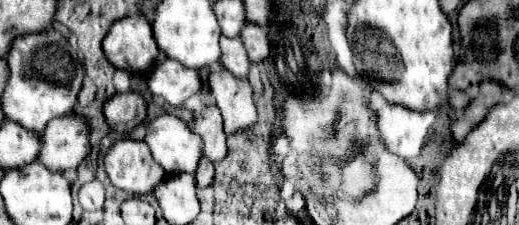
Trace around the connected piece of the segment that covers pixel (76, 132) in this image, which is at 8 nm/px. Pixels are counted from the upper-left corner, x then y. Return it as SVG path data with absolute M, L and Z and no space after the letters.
M81 114L61 116L51 120L43 132L43 148L39 152L39 160L53 172L65 172L77 168L89 154L91 126L89 120Z

